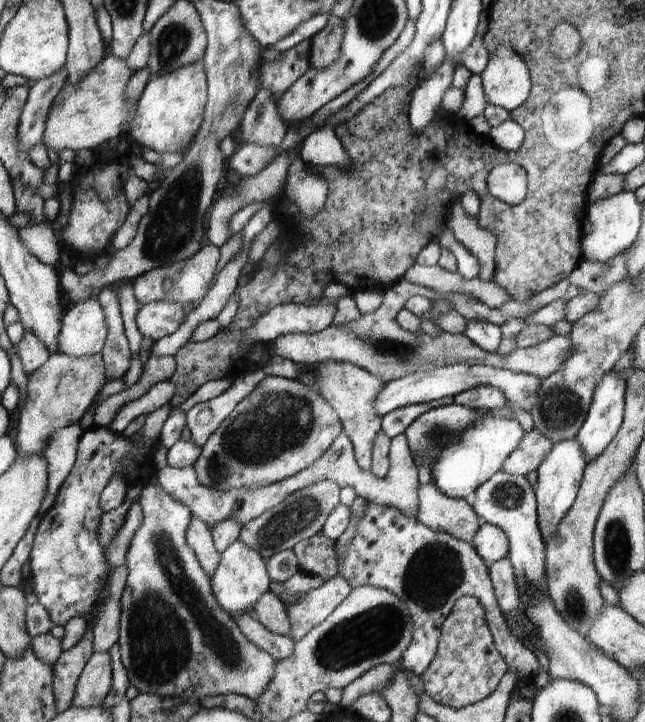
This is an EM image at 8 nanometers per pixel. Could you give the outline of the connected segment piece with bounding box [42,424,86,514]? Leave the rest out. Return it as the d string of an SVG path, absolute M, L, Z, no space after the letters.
M72 424L68 428L54 432L52 442L46 450L46 456L50 462L50 488L46 494L46 502L42 512L48 514L58 500L64 482L68 480L68 476L76 466L79 444L85 431L80 424Z

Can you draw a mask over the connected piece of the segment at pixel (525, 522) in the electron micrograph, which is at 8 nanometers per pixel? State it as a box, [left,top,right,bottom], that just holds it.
[470,470,548,598]

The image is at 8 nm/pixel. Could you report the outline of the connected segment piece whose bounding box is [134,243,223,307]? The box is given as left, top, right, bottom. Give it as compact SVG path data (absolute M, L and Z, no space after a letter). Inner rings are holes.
M210 243L210 246L202 248L198 255L180 265L172 264L156 270L150 270L146 274L142 274L135 280L134 291L138 303L146 305L148 303L160 302L160 300L170 300L170 302L180 302L184 306L190 304L198 304L200 300L204 300L211 291L214 278L218 274L218 264L222 258L222 249Z

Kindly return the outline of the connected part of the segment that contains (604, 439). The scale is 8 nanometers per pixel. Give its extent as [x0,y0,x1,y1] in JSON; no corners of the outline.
[576,372,626,465]

